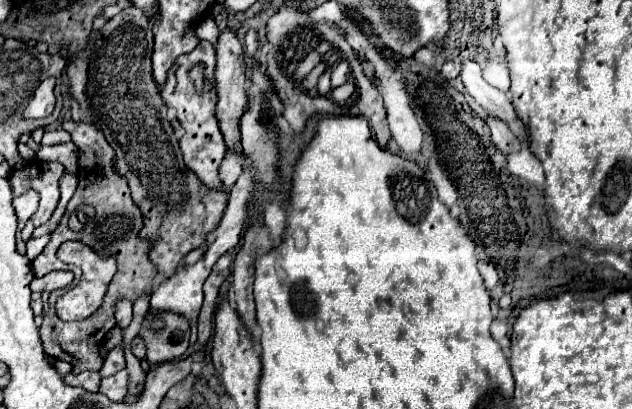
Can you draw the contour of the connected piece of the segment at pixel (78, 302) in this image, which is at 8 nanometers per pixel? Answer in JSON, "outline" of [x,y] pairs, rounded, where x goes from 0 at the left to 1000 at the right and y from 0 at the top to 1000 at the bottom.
{"outline":[[[101,592],[92,606],[89,626],[104,645],[127,650],[127,660],[130,660],[130,685],[123,689],[123,697],[92,729],[87,748],[89,768],[98,782],[133,782],[133,778],[139,778],[142,763],[152,763],[152,753],[161,743],[168,704],[171,704],[171,694],[174,694],[174,685],[184,665],[184,631],[180,626],[161,626],[149,606],[142,606],[136,597],[127,597],[127,592]]]}

